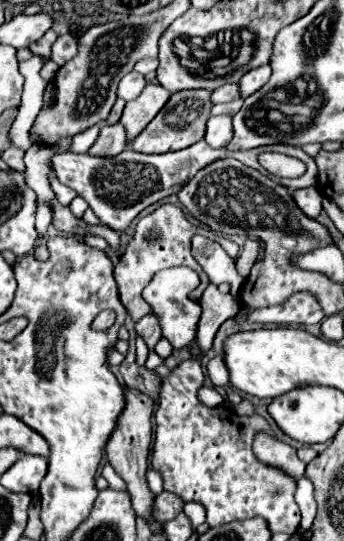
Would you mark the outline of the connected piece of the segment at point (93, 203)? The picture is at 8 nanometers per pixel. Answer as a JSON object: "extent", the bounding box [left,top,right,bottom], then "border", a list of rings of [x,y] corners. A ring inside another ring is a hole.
{"extent":[52,141,318,233],"border":[[[198,141],[192,147],[180,149],[180,151],[172,151],[172,153],[162,153],[162,155],[144,155],[144,153],[136,153],[136,151],[122,151],[116,157],[92,157],[88,153],[78,155],[78,153],[60,153],[52,157],[52,169],[56,173],[56,179],[60,183],[64,183],[66,187],[74,189],[94,211],[94,215],[98,215],[98,219],[108,225],[110,229],[122,233],[130,221],[148,205],[176,193],[178,189],[182,189],[202,167],[206,167],[208,163],[220,159],[220,157],[234,157],[238,161],[242,161],[248,167],[258,169],[262,175],[268,175],[270,179],[274,179],[276,183],[288,187],[290,191],[302,189],[302,187],[312,187],[316,183],[316,175],[318,175],[318,167],[316,161],[302,151],[302,147],[292,147],[292,145],[270,145],[270,147],[258,147],[258,149],[248,149],[248,151],[230,151],[230,149],[212,149],[206,141]],[[262,151],[278,151],[278,153],[286,153],[292,157],[302,159],[308,169],[302,177],[296,179],[282,179],[282,177],[274,177],[272,173],[268,173],[266,169],[262,169],[262,165],[258,163],[258,155]]]}

